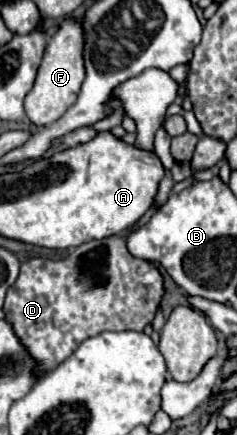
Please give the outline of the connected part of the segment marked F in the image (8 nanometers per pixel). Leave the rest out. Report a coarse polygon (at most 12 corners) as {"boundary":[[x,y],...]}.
{"boundary":[[65,18],[25,98],[33,124],[53,124],[85,80],[85,32]]}

